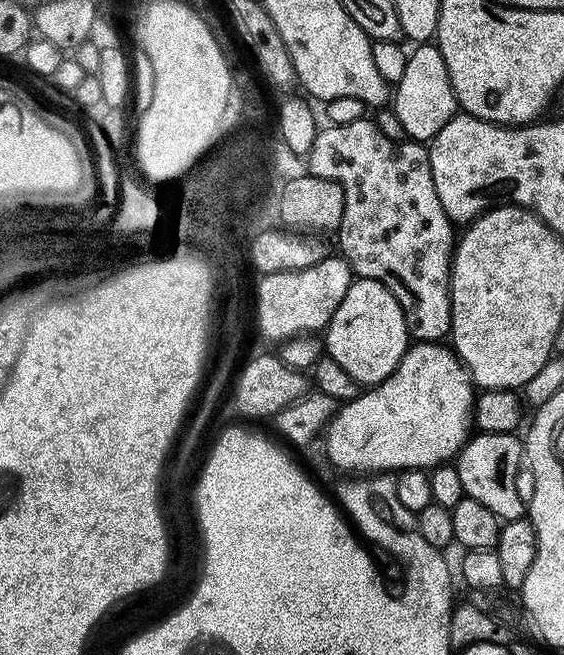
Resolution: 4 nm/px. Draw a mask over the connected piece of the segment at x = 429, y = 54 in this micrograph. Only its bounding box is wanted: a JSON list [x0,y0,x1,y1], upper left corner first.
[390,42,458,142]

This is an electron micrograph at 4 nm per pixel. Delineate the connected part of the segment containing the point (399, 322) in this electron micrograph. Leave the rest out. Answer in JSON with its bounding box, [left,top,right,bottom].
[326,279,410,386]

